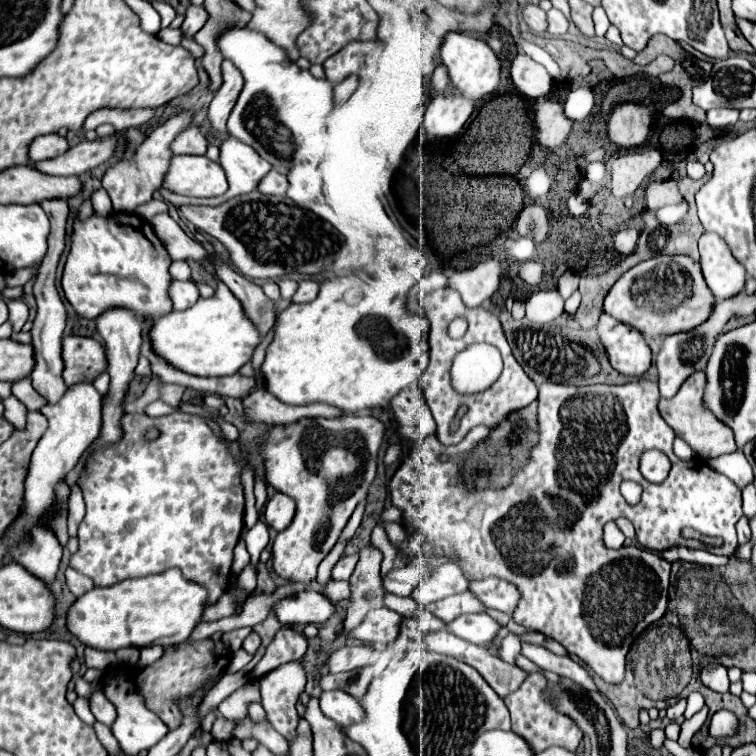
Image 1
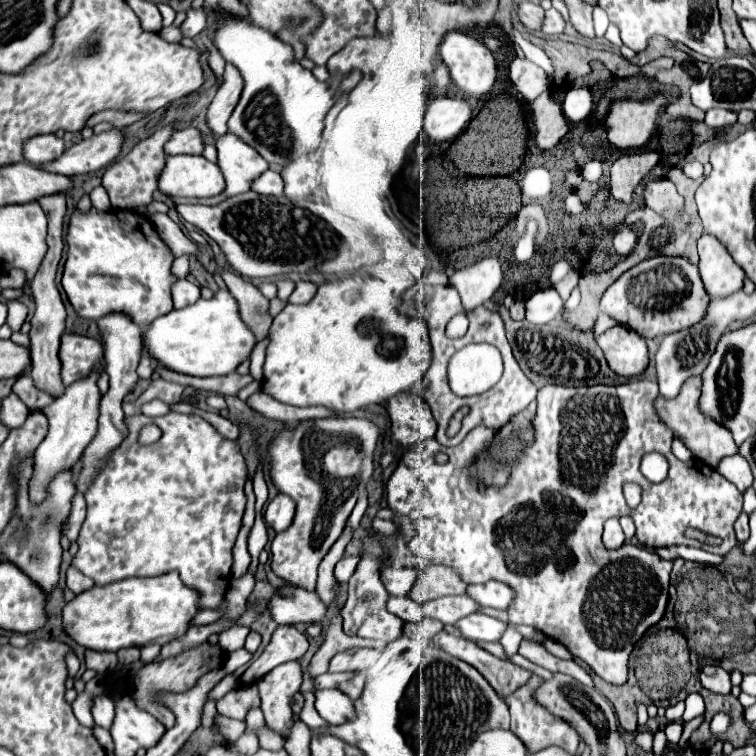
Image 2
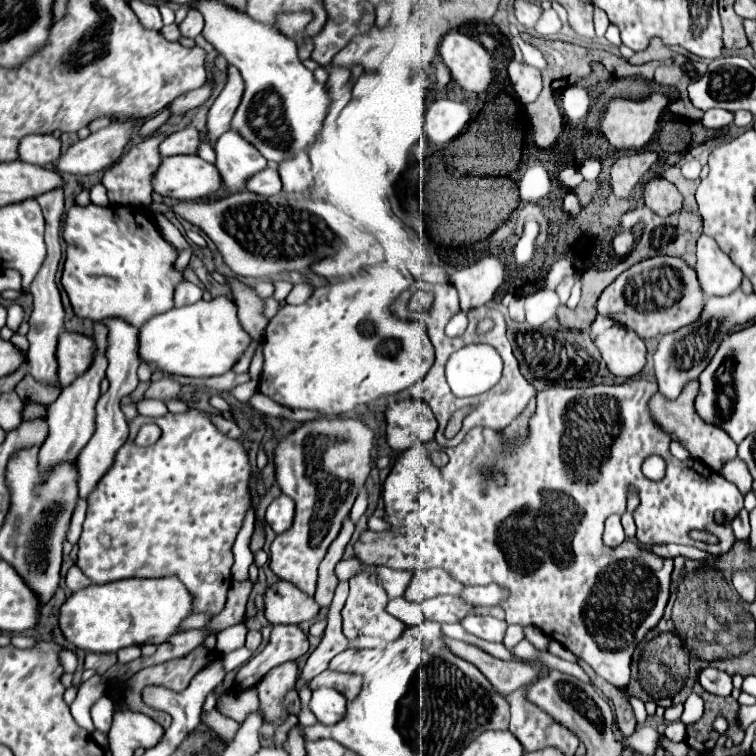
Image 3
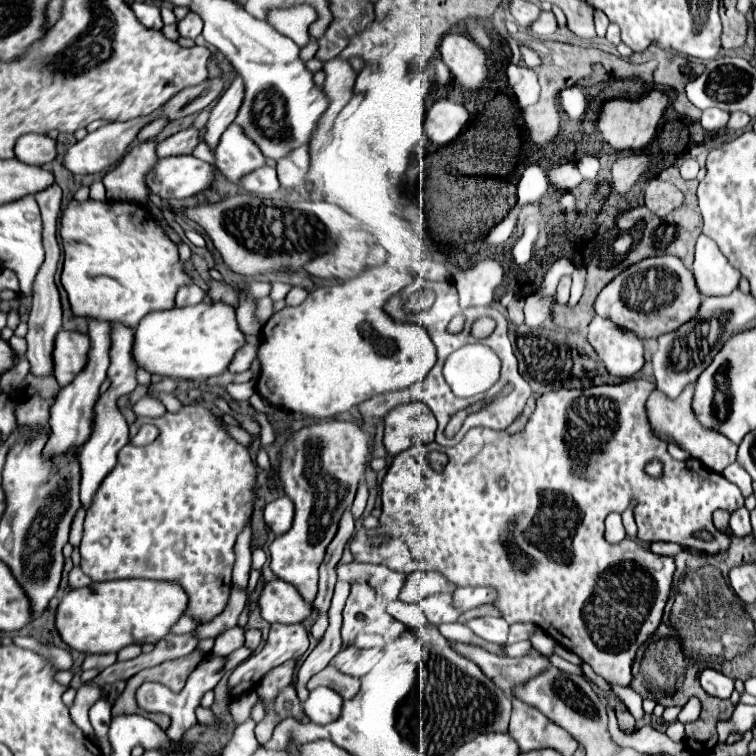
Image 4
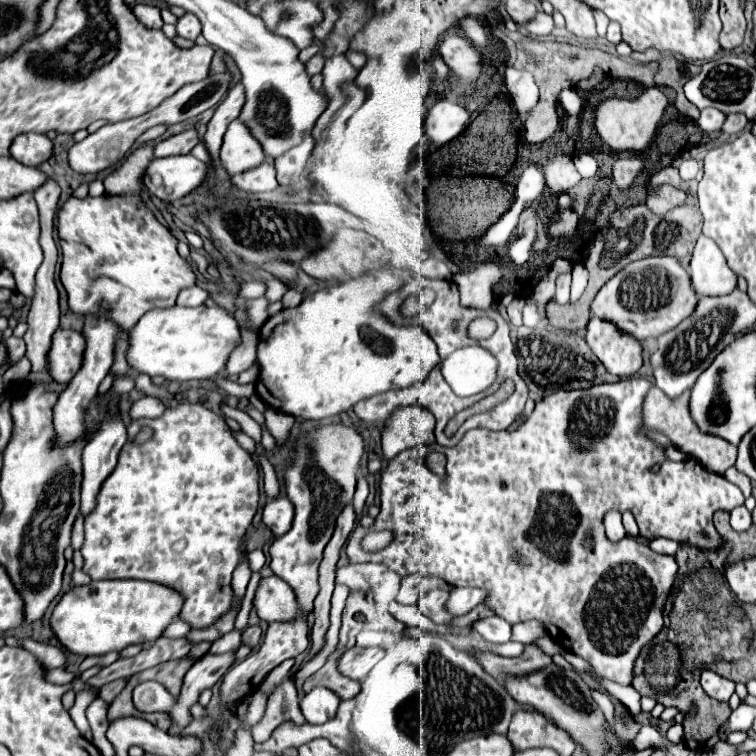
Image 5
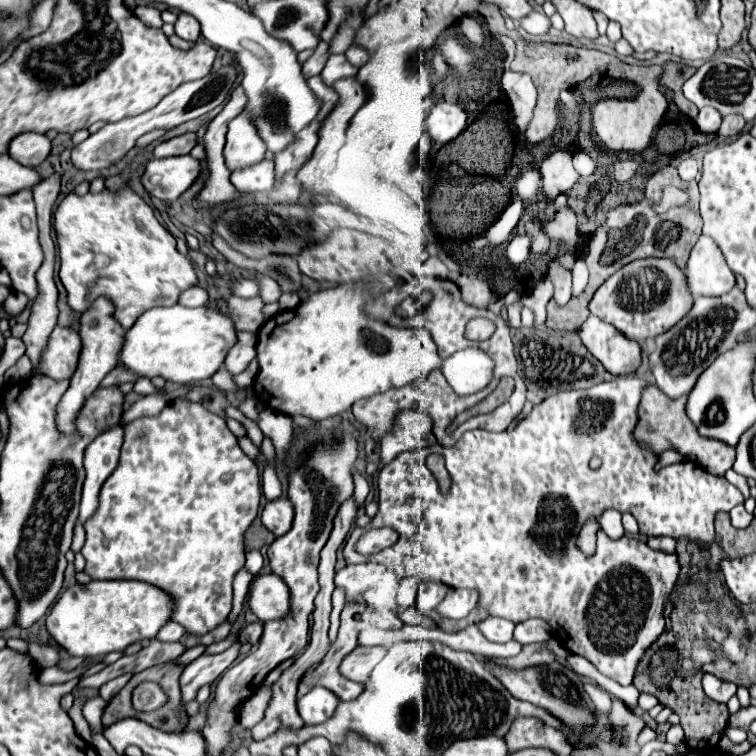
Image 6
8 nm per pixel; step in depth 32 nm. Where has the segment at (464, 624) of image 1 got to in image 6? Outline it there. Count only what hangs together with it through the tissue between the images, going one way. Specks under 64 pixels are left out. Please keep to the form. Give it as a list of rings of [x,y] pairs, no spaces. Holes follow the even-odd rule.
[[[486,618],[484,622],[478,624],[482,634],[492,640],[492,642],[508,642],[512,640],[512,634],[514,634],[514,622],[510,620],[500,620],[500,618]]]

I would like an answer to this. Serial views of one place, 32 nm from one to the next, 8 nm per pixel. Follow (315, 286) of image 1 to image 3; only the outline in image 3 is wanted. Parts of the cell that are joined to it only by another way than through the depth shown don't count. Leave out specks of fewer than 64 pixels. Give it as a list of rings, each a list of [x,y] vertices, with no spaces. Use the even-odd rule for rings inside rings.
[[[296,284],[286,298],[286,304],[302,304],[308,298],[308,294],[312,294],[312,290],[314,288],[310,284]]]

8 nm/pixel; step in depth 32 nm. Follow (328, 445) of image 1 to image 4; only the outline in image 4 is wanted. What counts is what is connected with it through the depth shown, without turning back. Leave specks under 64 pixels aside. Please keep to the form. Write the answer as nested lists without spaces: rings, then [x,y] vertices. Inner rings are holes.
[[[330,420],[302,428],[282,452],[280,482],[294,502],[296,514],[292,528],[270,544],[270,568],[278,578],[292,584],[308,604],[318,592],[318,566],[324,560],[324,548],[336,534],[336,524],[344,508],[352,506],[356,488],[364,478],[368,440],[368,434],[358,424]]]

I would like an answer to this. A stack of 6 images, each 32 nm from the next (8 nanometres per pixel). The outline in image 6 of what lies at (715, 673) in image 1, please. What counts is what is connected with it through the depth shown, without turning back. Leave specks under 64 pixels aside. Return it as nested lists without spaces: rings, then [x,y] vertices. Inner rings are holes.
[[[704,674],[702,684],[704,684],[704,692],[708,694],[708,698],[714,702],[722,702],[722,704],[726,704],[736,694],[736,688],[738,688],[736,684],[720,680],[712,674]]]

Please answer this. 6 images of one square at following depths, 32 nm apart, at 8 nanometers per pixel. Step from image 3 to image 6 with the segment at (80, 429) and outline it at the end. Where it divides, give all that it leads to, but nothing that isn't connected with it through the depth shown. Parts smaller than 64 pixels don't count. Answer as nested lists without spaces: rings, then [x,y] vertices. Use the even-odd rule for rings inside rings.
[[[100,296],[96,298],[82,314],[80,314],[80,340],[82,340],[82,350],[80,350],[80,360],[78,360],[78,368],[70,380],[70,388],[66,390],[66,394],[62,396],[60,404],[58,404],[58,414],[56,414],[56,424],[62,432],[74,432],[74,418],[78,414],[78,410],[82,408],[84,400],[100,386],[102,378],[116,366],[118,362],[118,354],[124,342],[124,328],[114,320],[114,304]]]

